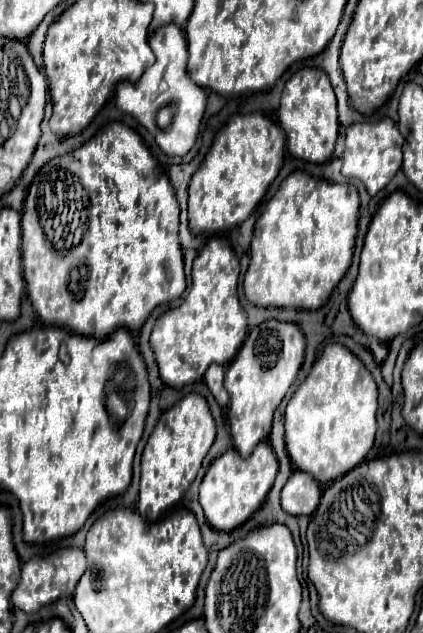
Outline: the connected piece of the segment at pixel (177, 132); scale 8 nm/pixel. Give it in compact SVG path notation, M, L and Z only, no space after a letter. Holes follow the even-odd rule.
M166 24L150 36L150 48L154 50L156 62L136 82L122 80L116 88L116 106L132 114L158 142L168 156L184 156L196 142L200 122L206 108L206 90L196 86L186 76L186 40L176 24ZM160 82L166 82L166 90L158 94ZM164 110L170 110L166 116Z

